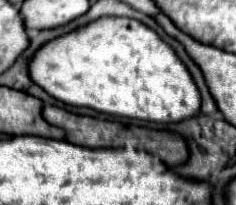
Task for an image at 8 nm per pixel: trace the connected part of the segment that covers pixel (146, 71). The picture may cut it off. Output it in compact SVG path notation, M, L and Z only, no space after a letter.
M101 18L89 26L71 30L59 38L45 42L29 58L29 78L41 86L49 96L69 106L85 106L103 114L139 118L149 122L179 122L195 116L201 106L199 90L177 58L171 46L167 46L151 28L133 18Z

